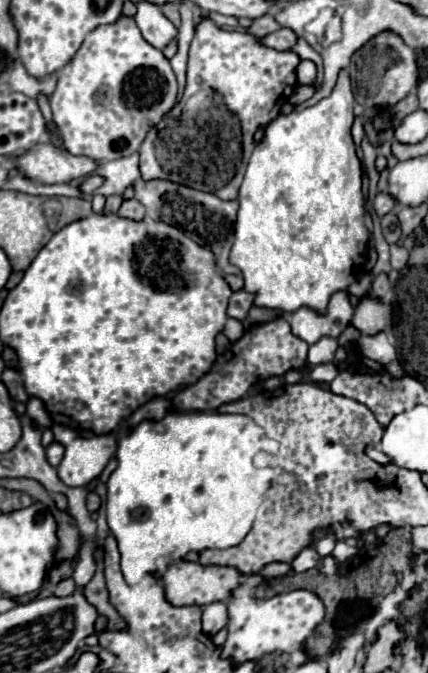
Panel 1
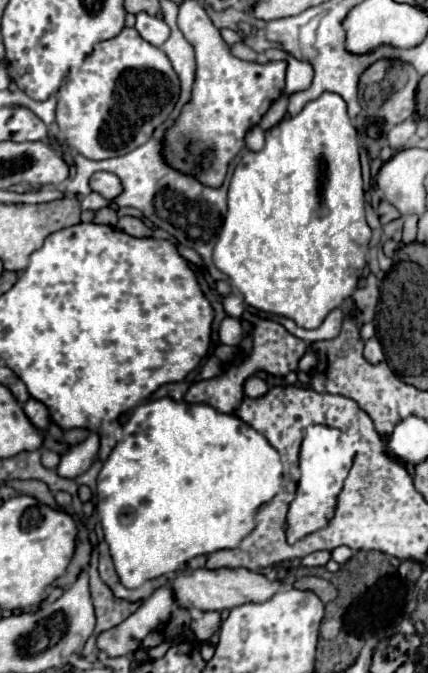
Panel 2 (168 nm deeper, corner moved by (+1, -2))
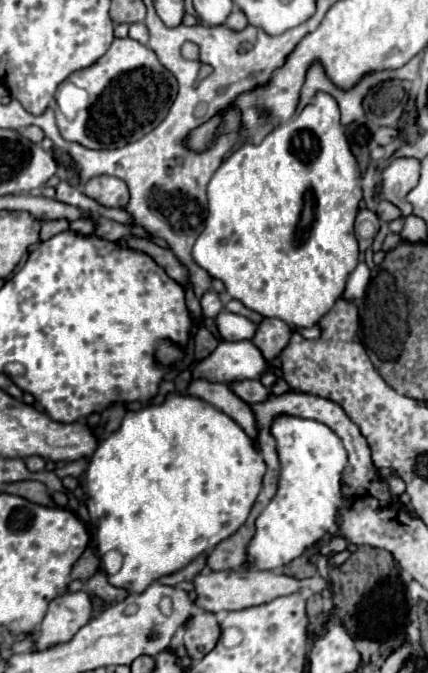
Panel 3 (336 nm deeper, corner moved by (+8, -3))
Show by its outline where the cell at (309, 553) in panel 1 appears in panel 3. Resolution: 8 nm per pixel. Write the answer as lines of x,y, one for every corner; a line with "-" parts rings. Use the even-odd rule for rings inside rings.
332,537
328,541
324,541
320,547
318,547
318,553
320,555
332,555
332,553
340,553
340,551
346,551
348,543
342,539
342,537

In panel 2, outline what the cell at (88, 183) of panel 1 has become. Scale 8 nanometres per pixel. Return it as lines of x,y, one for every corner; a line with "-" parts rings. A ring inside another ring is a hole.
95,172
93,178
89,180
89,186
93,192
101,194
109,202
115,200
115,196
119,196
119,192
123,192
119,176
115,176
111,172

